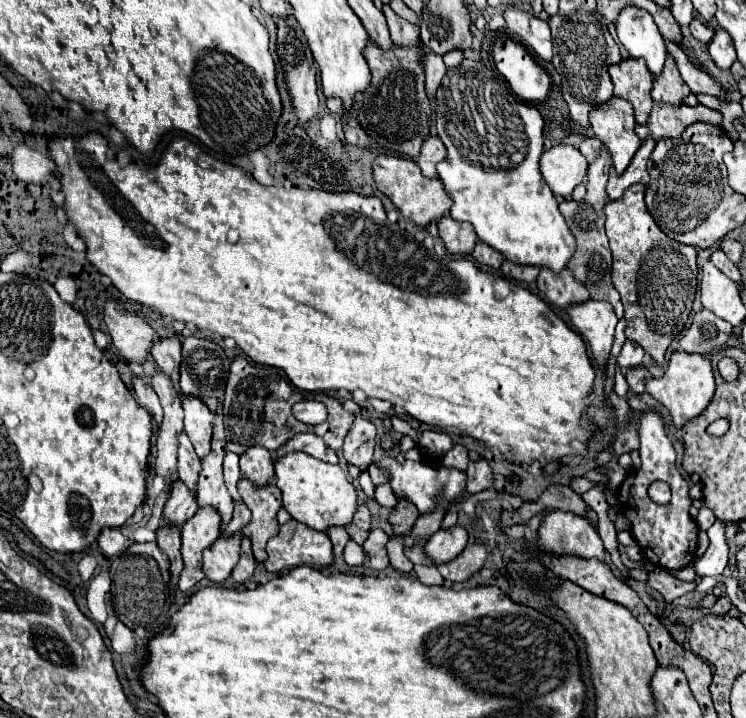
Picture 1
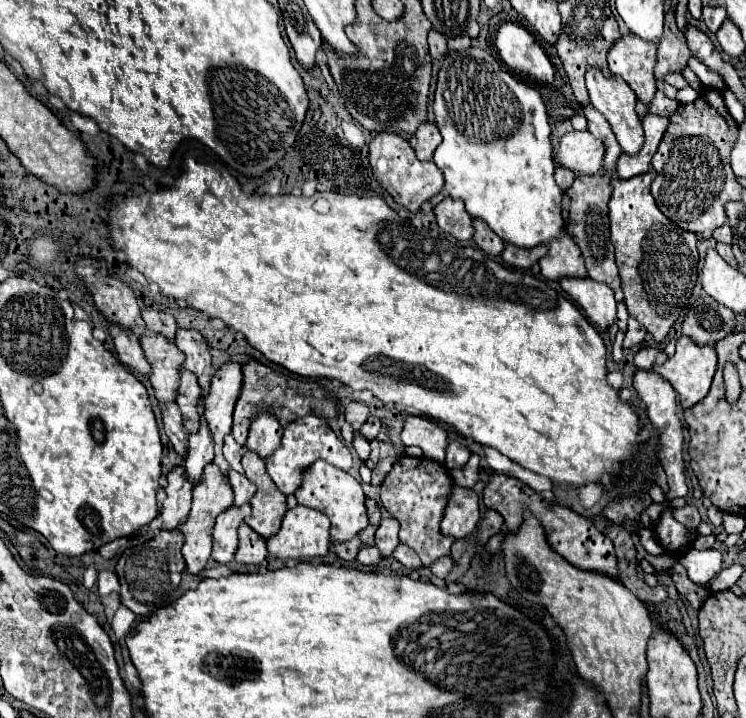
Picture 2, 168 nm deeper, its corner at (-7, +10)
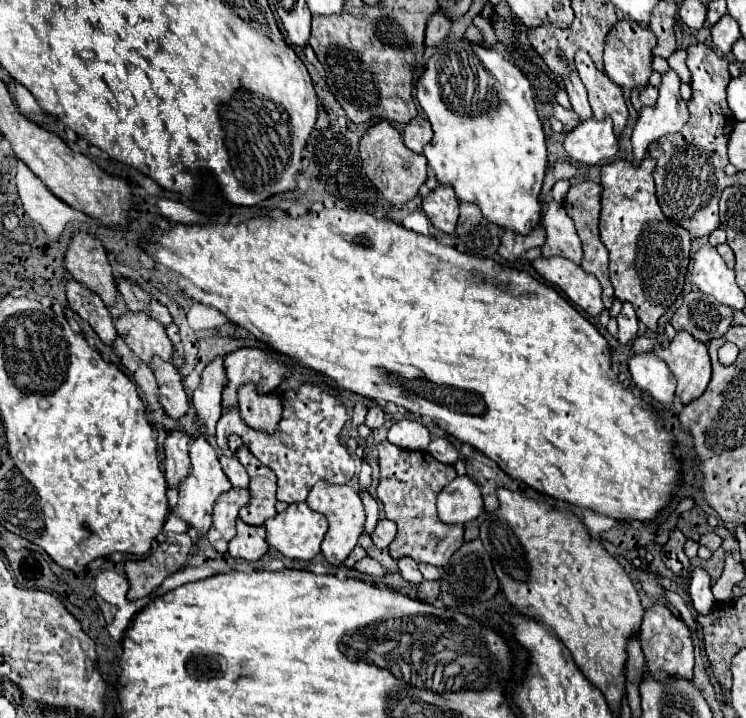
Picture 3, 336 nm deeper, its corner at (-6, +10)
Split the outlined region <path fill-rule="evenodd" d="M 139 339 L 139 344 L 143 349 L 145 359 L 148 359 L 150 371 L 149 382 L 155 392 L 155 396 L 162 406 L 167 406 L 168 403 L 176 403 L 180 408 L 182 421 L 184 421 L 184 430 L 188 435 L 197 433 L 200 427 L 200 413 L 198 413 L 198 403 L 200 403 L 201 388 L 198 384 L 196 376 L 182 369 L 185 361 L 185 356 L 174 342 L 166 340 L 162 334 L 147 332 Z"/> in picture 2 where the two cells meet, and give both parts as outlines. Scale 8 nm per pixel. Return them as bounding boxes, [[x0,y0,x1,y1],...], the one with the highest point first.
[[138,332,185,406],[173,369,201,435]]

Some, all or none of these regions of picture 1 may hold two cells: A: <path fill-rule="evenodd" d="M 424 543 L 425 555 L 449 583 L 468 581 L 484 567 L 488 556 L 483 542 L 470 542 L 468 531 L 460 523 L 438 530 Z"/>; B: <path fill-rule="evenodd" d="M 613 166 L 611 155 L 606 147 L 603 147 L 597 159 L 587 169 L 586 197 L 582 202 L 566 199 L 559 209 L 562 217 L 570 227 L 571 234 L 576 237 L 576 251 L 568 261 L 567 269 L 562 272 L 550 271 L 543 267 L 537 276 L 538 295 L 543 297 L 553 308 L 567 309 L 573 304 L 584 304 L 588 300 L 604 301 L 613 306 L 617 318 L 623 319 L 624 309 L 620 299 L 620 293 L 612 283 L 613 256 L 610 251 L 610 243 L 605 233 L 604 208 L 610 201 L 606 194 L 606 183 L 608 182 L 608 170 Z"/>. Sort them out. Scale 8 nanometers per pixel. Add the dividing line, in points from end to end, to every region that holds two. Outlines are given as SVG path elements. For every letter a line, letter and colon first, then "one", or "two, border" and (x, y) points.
A: two, border (470, 542), (450, 561), (438, 567)
B: two, border (567, 269), (587, 289), (590, 298)

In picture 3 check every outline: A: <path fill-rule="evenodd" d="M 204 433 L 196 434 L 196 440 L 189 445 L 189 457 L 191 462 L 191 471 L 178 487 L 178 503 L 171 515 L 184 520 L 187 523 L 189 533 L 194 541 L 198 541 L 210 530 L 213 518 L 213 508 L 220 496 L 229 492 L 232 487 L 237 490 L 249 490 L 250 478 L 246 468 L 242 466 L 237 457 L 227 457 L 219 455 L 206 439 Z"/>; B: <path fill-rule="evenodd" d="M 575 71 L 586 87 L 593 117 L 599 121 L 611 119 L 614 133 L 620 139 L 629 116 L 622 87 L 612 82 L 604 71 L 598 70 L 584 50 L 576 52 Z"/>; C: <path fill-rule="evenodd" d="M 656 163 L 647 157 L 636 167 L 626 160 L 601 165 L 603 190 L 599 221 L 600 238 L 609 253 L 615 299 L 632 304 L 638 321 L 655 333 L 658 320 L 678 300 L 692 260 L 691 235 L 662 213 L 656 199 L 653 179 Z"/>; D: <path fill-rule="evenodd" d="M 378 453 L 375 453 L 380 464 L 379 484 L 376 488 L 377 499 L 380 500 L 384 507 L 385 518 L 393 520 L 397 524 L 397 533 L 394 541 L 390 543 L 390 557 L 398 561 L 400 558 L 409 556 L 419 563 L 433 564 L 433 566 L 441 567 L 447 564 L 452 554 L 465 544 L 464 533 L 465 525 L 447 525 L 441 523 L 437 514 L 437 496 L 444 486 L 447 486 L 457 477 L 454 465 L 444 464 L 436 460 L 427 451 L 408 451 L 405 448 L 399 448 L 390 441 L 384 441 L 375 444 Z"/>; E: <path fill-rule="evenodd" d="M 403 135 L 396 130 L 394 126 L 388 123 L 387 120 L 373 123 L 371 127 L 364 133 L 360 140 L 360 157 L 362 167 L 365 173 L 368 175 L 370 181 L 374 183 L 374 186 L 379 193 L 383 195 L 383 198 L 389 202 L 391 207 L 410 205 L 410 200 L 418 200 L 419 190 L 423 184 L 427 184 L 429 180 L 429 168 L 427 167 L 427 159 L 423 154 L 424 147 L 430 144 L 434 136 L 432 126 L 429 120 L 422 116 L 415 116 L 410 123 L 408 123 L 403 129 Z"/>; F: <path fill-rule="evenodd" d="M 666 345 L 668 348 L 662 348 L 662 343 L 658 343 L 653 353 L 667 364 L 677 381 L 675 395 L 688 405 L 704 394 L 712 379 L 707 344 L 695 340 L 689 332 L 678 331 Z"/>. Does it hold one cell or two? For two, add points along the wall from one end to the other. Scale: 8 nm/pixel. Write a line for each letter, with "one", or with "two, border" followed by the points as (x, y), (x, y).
A: two, border (219, 455), (218, 461), (221, 469), (232, 486)
B: one
C: one
D: one
E: two, border (403, 135), (402, 141), (411, 151), (422, 153)
F: one

